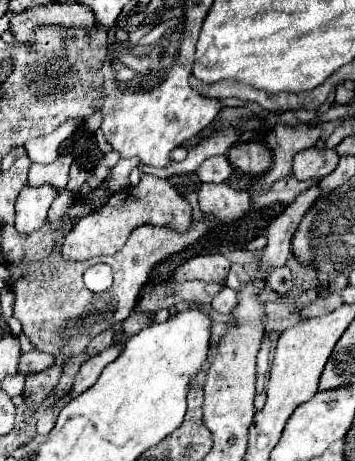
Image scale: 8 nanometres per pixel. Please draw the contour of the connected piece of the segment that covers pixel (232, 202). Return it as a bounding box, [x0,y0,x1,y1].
[199,183,251,223]

